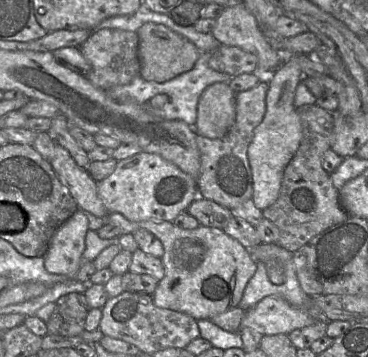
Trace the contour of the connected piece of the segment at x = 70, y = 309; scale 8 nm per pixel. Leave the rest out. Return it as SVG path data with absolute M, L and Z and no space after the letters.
M70 293L55 302L53 313L46 324L49 335L71 338L84 331L88 311L79 302L81 295Z

